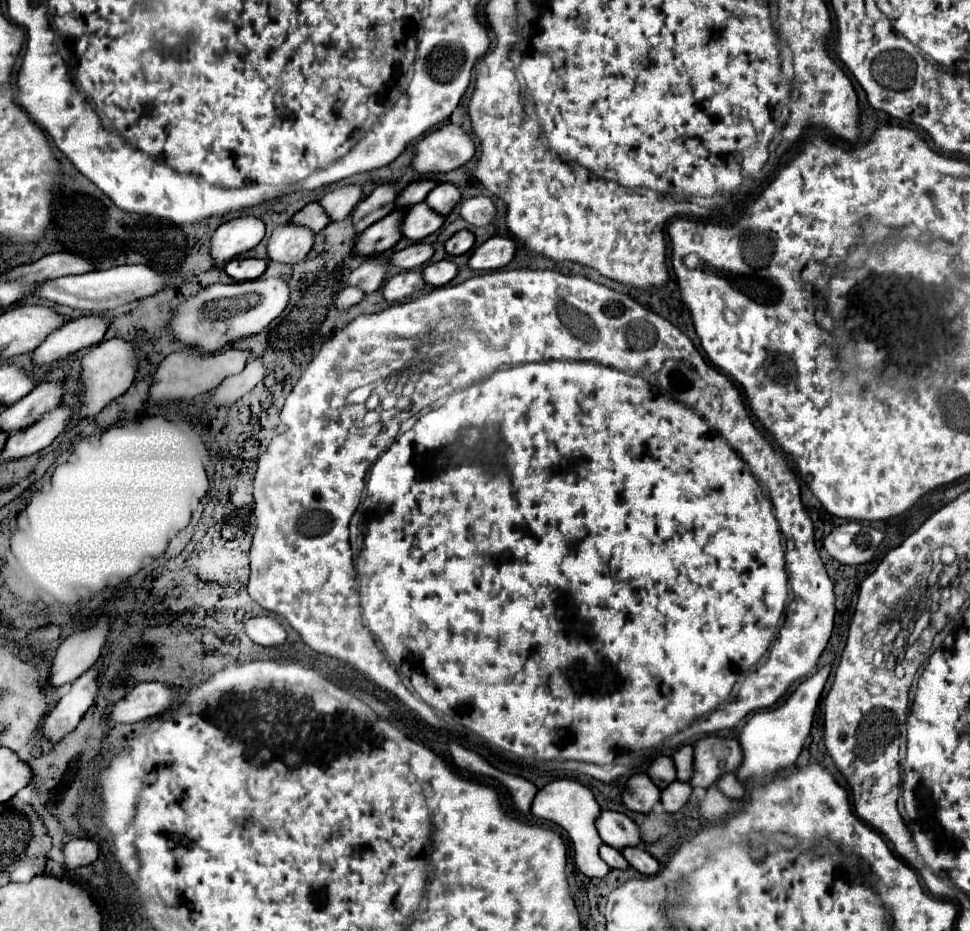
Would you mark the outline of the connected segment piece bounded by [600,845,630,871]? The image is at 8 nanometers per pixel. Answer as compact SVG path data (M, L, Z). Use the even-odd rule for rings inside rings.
M602 845L602 847L600 847L600 857L602 857L610 867L614 867L614 869L626 871L626 869L630 867L628 861L622 857L622 853L616 851L616 849L612 849L612 847L608 847L608 845Z

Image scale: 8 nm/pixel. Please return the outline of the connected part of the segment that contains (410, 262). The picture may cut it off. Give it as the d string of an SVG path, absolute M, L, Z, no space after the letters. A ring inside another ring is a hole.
M418 241L402 251L396 251L390 261L400 269L420 269L422 265L426 265L426 261L430 261L432 255L434 255L434 247L426 241Z

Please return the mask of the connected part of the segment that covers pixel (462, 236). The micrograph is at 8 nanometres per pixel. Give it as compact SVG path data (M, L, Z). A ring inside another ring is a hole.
M466 229L454 233L448 241L446 241L446 251L452 253L452 255L462 255L466 251L470 251L474 245L474 235Z

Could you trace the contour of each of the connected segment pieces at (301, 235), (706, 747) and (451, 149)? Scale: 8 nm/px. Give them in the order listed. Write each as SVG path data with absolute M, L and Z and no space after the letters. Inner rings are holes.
M296 223L278 225L268 239L268 257L280 263L296 263L308 255L314 245L314 235Z
M716 735L704 737L694 745L694 775L690 785L708 789L724 773L734 773L742 759L744 753L736 739L724 739Z
M442 125L424 135L416 143L414 169L420 175L436 175L462 167L476 153L476 145L472 137L460 125Z

